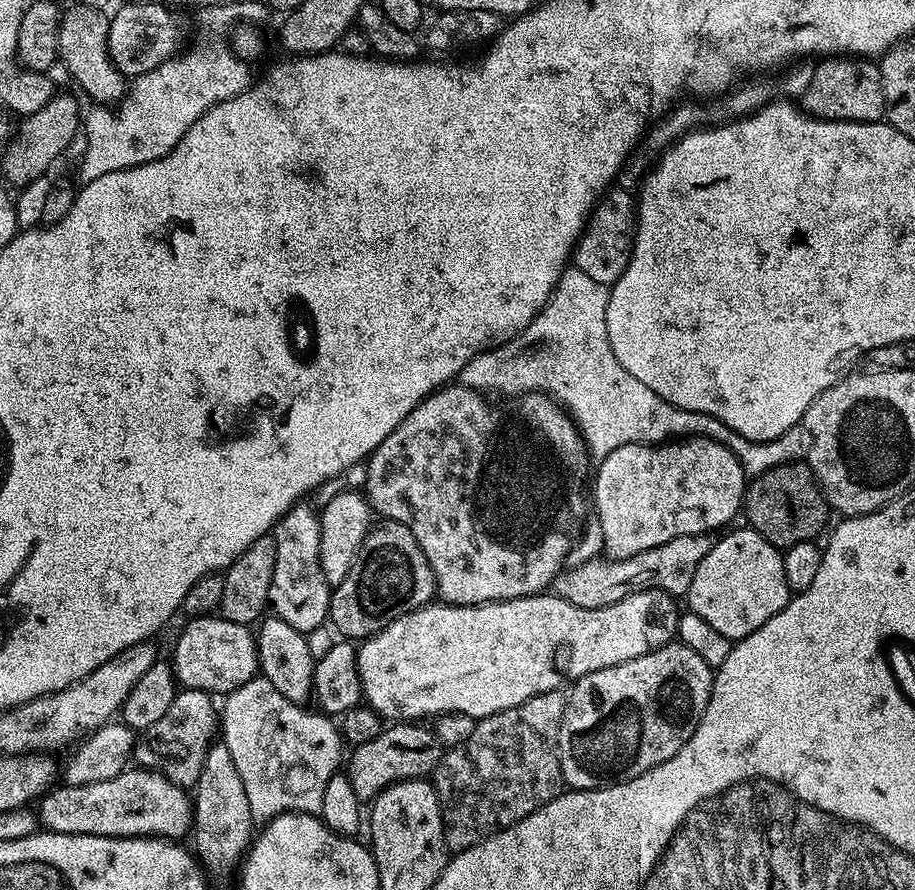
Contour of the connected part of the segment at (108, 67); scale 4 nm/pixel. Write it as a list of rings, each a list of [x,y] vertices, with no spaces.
[[[80,4],[63,13],[60,17],[58,30],[58,60],[70,75],[76,79],[76,84],[86,95],[100,106],[116,106],[125,99],[130,87],[124,73],[112,63],[108,53],[109,13],[99,12],[96,8],[87,8]]]

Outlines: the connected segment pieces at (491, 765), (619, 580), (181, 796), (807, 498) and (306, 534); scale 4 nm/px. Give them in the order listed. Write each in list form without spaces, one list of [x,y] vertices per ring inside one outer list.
[[[560,688],[550,690],[546,694],[538,694],[526,702],[514,706],[510,710],[502,710],[498,714],[490,714],[489,716],[485,716],[483,720],[477,720],[474,730],[470,734],[470,738],[466,738],[466,742],[449,747],[441,755],[440,763],[436,765],[436,771],[430,777],[430,783],[435,788],[436,797],[440,803],[440,813],[442,814],[442,822],[444,823],[444,842],[453,853],[466,850],[470,846],[474,846],[478,842],[482,842],[486,838],[490,838],[510,826],[522,822],[522,818],[534,814],[539,808],[546,806],[546,802],[550,802],[554,797],[560,795],[562,789],[565,787],[564,775],[560,769],[560,727],[562,726],[562,718],[566,714],[567,705],[568,692]]]
[[[708,534],[679,536],[662,546],[642,550],[625,560],[597,558],[590,562],[582,562],[582,566],[561,571],[554,581],[554,592],[574,606],[583,608],[610,606],[614,602],[622,602],[622,598],[630,594],[651,588],[669,592],[671,596],[680,598],[687,593],[694,578],[694,570],[698,570],[698,562],[702,562],[702,558],[710,554],[713,543],[713,537]]]
[[[134,768],[119,772],[110,782],[53,787],[38,801],[39,823],[47,831],[75,836],[163,836],[179,841],[189,835],[193,827],[189,793],[158,771]]]
[[[795,460],[766,470],[747,485],[744,494],[742,516],[748,519],[745,520],[747,527],[762,534],[762,538],[781,550],[798,542],[815,541],[816,535],[823,530],[828,515],[828,501],[807,462]]]
[[[301,502],[291,508],[282,519],[276,523],[276,553],[274,554],[274,578],[270,582],[268,602],[271,611],[282,622],[294,626],[294,630],[305,634],[321,627],[328,620],[328,604],[332,601],[332,588],[326,582],[320,565],[320,518],[317,509],[307,508],[307,503]]]

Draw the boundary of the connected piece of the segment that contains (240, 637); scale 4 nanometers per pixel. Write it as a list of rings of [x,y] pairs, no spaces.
[[[219,614],[198,616],[189,619],[187,623],[170,657],[172,672],[181,689],[227,694],[257,676],[260,666],[258,650],[253,629],[249,625],[230,622]]]

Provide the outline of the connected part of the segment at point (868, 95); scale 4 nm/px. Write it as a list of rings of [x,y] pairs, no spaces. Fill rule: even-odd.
[[[829,56],[812,68],[810,86],[798,104],[816,120],[841,120],[875,124],[885,119],[882,74],[879,63],[855,56]]]

